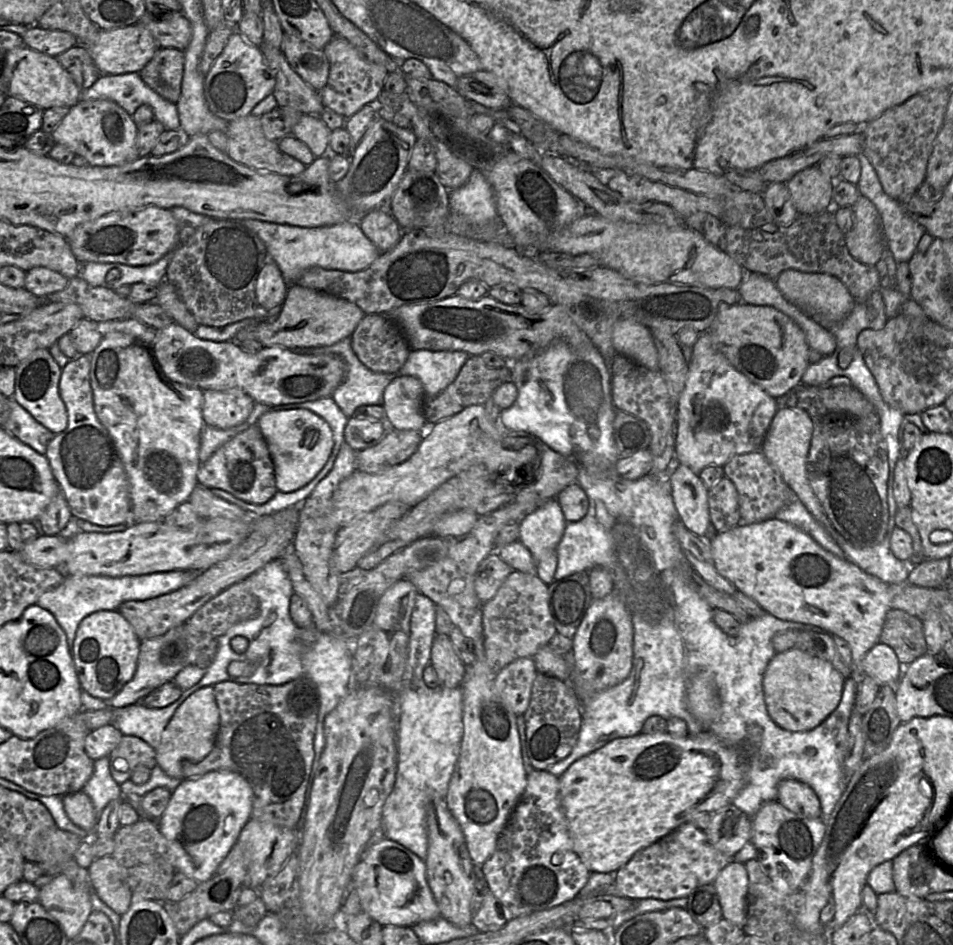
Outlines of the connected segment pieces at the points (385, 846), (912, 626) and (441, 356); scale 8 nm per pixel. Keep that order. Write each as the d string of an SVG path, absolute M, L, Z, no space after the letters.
M383 838L371 844L356 865L352 876L361 910L382 926L411 927L441 917L426 877L426 863L400 843Z
M899 609L887 612L879 641L892 648L903 665L910 665L928 653L923 622Z
M411 349L398 374L416 377L425 389L426 398L434 397L456 379L469 357L464 351Z

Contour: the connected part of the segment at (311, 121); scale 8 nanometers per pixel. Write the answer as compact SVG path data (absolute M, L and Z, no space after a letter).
M303 114L293 127L291 136L306 144L319 158L329 151L330 132L318 116Z

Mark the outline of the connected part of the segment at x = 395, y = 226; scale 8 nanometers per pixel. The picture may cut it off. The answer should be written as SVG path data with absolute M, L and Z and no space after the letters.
M387 210L366 212L358 225L381 253L391 250L403 235L399 224Z

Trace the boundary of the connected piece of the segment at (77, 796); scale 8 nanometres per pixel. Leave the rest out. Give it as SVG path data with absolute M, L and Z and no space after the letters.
M83 790L62 796L64 810L69 819L84 831L95 836L98 815L91 799Z

